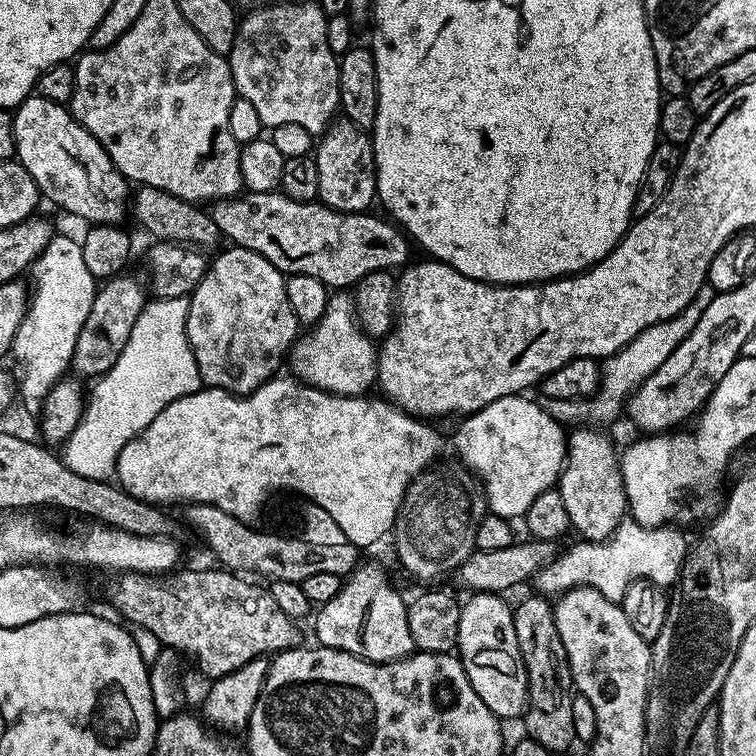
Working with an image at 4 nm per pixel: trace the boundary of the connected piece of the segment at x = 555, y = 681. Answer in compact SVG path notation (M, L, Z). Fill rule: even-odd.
M528 596L512 608L514 634L518 634L518 650L528 679L528 700L522 713L527 739L549 748L553 754L567 750L576 740L572 718L572 671L564 656L564 647L558 638L558 628L552 613L553 605L540 596Z

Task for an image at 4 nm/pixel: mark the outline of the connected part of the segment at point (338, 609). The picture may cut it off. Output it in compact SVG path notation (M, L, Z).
M363 564L341 583L339 594L330 598L330 602L319 605L315 643L322 648L348 652L351 656L370 660L374 664L401 660L414 648L407 626L408 605L405 598L400 597L384 581L382 569L372 564Z

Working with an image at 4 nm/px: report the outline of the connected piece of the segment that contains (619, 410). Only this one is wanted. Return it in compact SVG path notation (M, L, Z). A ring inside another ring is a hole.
M660 324L650 326L640 336L635 336L629 344L624 345L619 352L612 356L603 357L600 364L600 386L594 395L587 400L549 400L543 401L542 407L550 418L554 418L562 426L604 426L611 420L616 420L625 411L628 397L640 387L643 380L662 362L666 362L668 352L664 348L664 336Z

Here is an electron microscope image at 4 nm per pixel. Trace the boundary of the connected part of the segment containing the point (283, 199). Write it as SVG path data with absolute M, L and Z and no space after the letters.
M280 190L218 200L214 208L217 233L229 236L235 247L262 254L266 262L288 276L310 274L332 290L351 289L366 274L400 270L410 260L409 237L383 215L335 212L319 202L294 200Z

